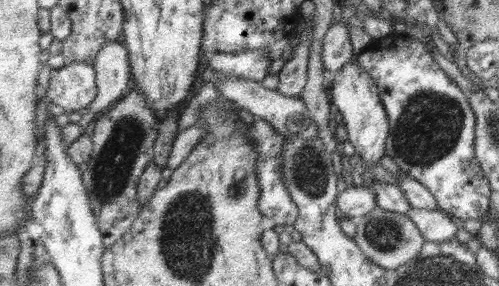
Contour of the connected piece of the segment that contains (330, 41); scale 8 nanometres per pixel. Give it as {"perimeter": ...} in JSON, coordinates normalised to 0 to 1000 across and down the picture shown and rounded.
{"perimeter":[[[691,70],[671,73],[647,136],[647,224],[659,266],[671,262],[713,196],[707,189],[707,154],[691,84]]]}

